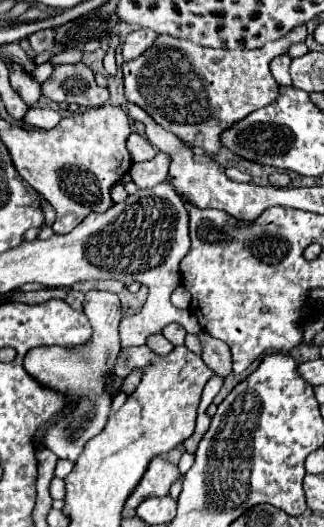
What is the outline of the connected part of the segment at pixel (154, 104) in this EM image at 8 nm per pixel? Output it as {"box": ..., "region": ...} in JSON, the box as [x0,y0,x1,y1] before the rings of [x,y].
{"box":[123,24,307,156],"region":[[[303,24],[275,42],[267,42],[263,48],[227,50],[197,46],[161,34],[139,58],[123,62],[125,98],[141,106],[159,126],[173,132],[185,146],[201,148],[209,156],[217,156],[223,148],[221,134],[225,130],[279,98],[279,84],[269,72],[269,62],[275,56],[287,54],[291,44],[305,42],[305,38],[307,28]]]}

